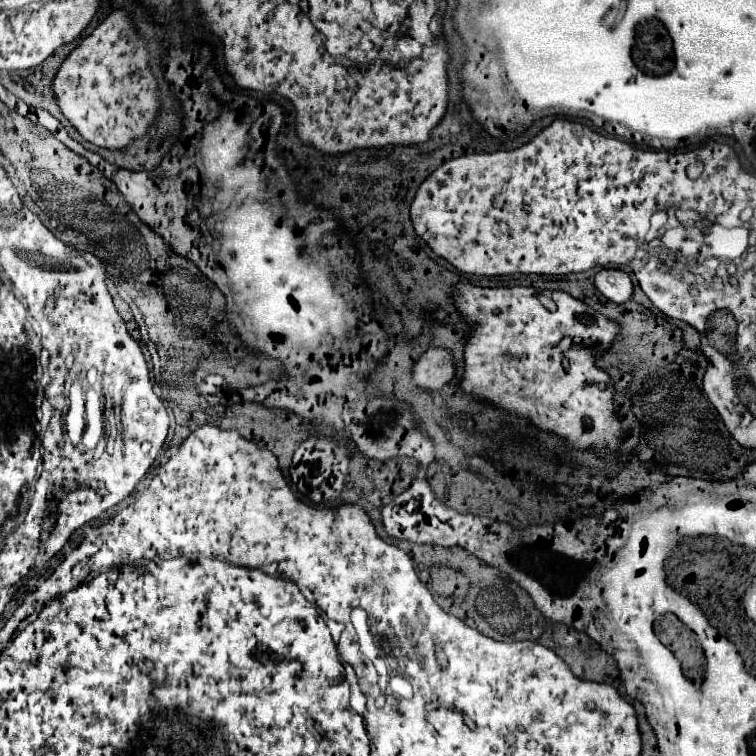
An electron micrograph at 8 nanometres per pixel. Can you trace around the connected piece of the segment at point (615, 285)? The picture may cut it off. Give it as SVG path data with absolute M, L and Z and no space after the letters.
M606 267L594 275L594 285L614 303L624 303L632 295L632 281L626 271Z

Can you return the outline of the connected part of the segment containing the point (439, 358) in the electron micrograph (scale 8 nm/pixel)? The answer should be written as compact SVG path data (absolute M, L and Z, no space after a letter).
M432 347L414 365L414 381L426 391L442 389L454 377L454 357L448 349Z

